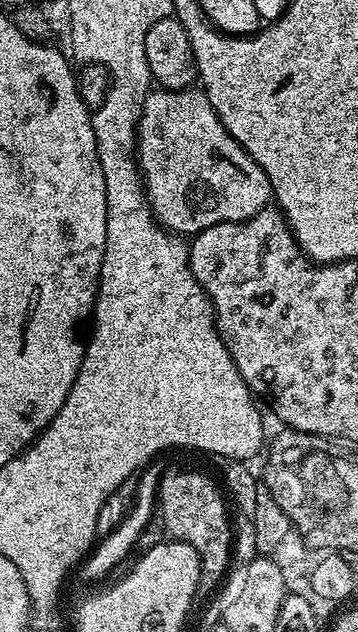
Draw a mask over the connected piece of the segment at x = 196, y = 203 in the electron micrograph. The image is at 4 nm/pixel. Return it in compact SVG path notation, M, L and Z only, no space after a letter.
M201 88L151 89L138 118L136 157L154 217L171 234L193 236L212 224L243 222L271 205L268 176L224 128Z

